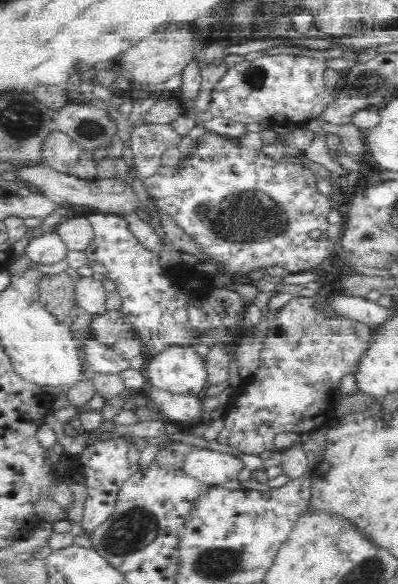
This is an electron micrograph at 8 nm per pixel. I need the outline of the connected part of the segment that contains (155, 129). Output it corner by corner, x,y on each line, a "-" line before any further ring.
136,123
130,137
130,149
139,178
142,180
157,173
164,151
179,141
171,124

